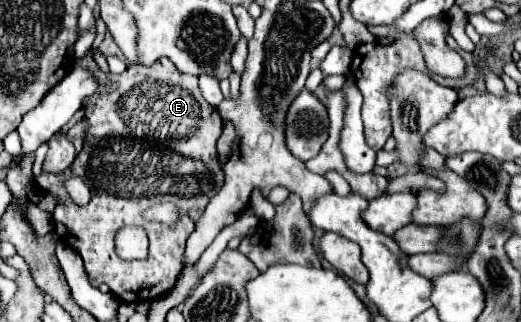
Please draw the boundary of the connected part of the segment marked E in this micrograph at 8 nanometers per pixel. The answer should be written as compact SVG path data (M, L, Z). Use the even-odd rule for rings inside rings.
M86 53L82 59L76 59L78 67L88 67L88 71L98 79L98 89L86 97L84 101L84 121L88 123L86 127L86 137L84 137L84 149L82 153L74 159L70 171L78 177L84 179L84 183L88 185L92 199L88 205L78 207L70 197L66 197L66 189L62 179L54 179L56 183L50 183L50 175L48 173L40 173L40 177L36 177L38 187L42 191L50 191L56 197L60 197L60 205L54 211L54 227L56 233L60 235L60 239L70 245L72 249L76 249L82 255L84 261L84 271L88 275L90 285L98 287L102 283L106 283L110 287L110 293L114 297L118 297L124 303L140 303L140 301L150 301L156 299L164 293L168 293L180 271L184 265L184 243L188 239L188 235L194 231L194 221L188 217L190 209L204 209L206 203L210 201L210 197L214 197L214 193L218 193L218 189L222 189L224 185L224 173L222 167L218 163L218 153L216 153L216 141L222 135L222 117L218 113L216 107L212 107L200 93L198 89L198 77L190 77L180 73L174 63L170 63L168 59L158 59L154 65L150 67L142 67L142 65L134 65L128 67L122 75L120 75L120 85L118 91L114 93L106 93L104 80L107 74L103 73L90 53ZM178 129L186 129L186 135L182 139L178 139ZM150 141L156 141L156 149L162 149L160 155L160 169L156 167L156 171L152 171L154 167L150 167L148 177L138 179L142 185L136 185L136 189L132 189L132 197L130 197L130 173L134 173L134 165L142 165L142 155L146 153L146 149L142 151L140 147L148 147L150 153L154 153L154 145L150 145ZM160 201L172 201L180 207L180 221L174 229L158 225L158 223L146 223L142 219L142 211L154 203ZM122 225L140 225L144 227L144 231L148 233L150 239L150 249L148 249L148 257L142 261L124 261L114 253L114 235Z

